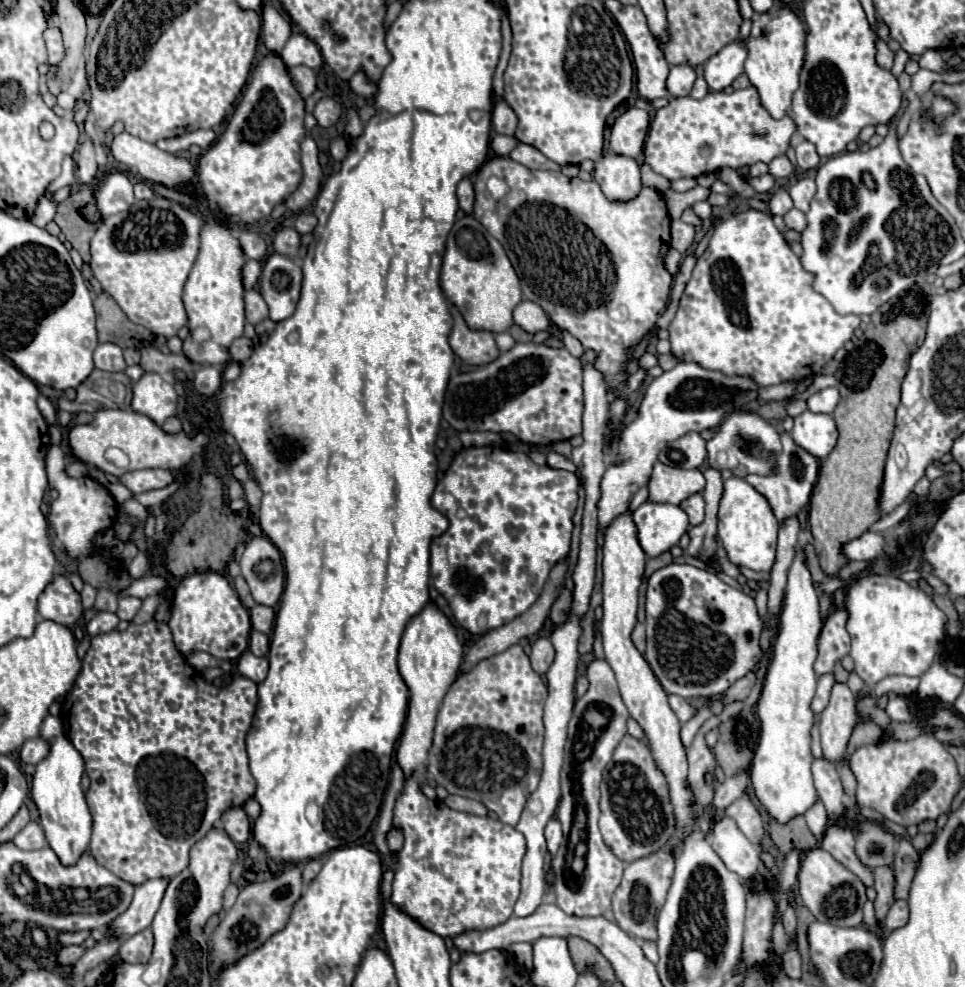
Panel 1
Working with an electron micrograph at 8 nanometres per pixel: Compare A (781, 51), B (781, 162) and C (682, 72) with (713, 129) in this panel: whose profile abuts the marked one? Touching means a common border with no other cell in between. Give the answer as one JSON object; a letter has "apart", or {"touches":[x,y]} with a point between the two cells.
{"A":{"touches":[765,107]},"B":{"touches":[776,157]},"C":{"touches":[679,96]}}

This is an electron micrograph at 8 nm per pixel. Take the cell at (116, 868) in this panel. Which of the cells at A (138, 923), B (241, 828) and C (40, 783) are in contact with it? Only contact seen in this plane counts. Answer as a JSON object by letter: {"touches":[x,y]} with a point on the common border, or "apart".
{"A":{"touches":[153,878]},"B":{"touches":[226,811]},"C":{"touches":[92,820]}}

